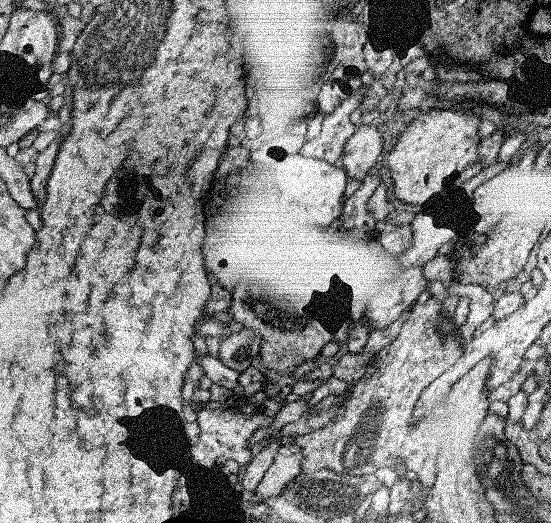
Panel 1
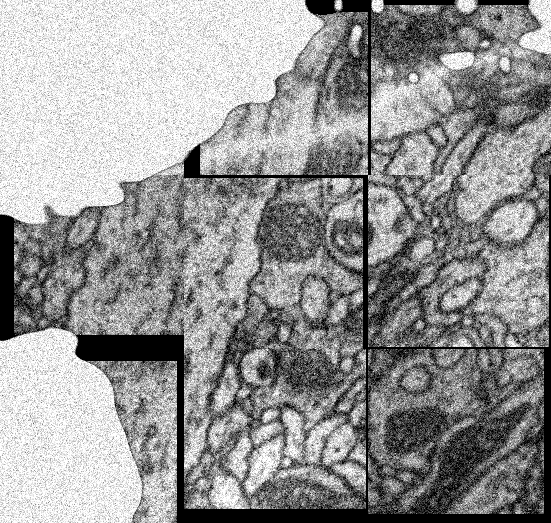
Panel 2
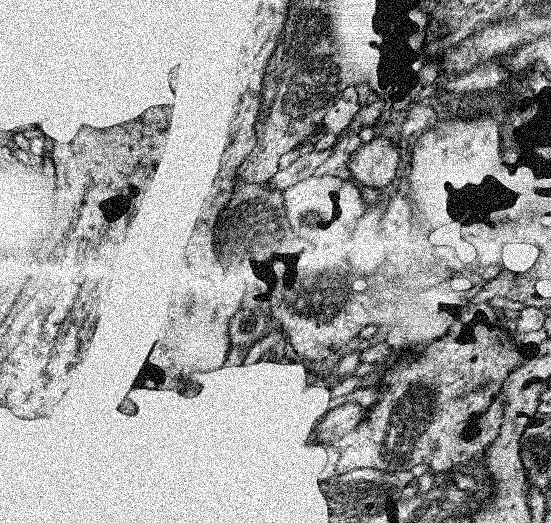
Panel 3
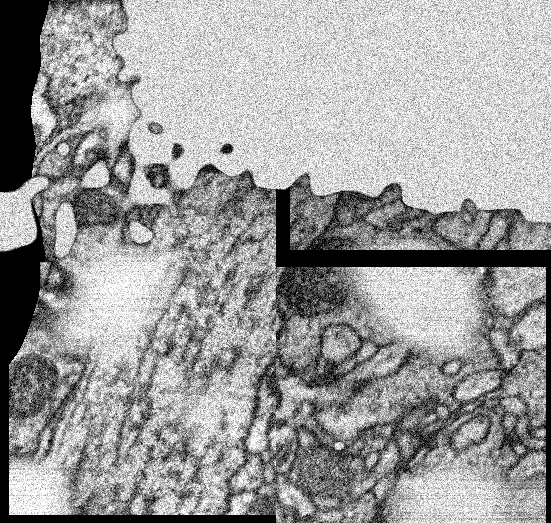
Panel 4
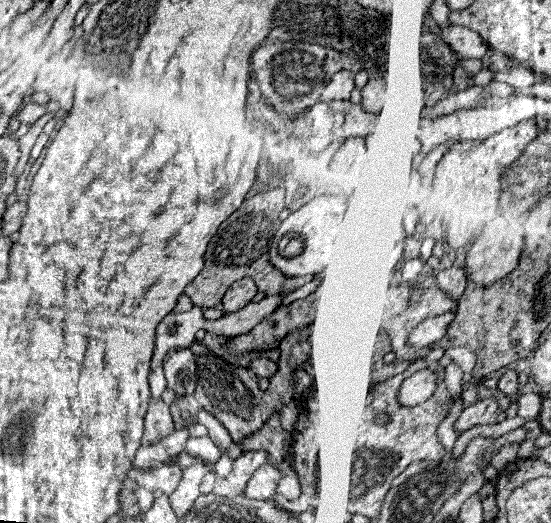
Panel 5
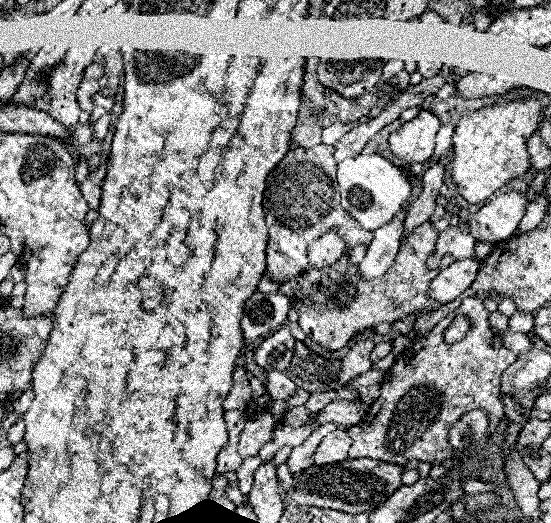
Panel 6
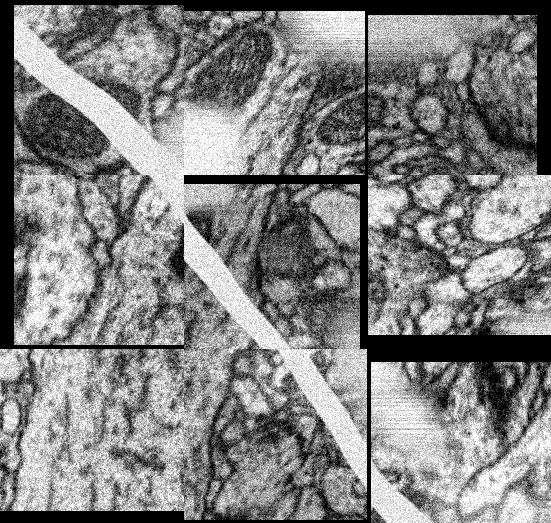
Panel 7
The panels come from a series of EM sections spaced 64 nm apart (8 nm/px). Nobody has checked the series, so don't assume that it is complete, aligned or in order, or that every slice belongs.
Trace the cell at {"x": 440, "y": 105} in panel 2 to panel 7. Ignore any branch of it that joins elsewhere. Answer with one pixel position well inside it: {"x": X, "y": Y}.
{"x": 429, "y": 109}

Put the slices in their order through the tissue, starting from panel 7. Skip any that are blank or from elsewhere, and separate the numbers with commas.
7, 1, 3, 6, 4, 5, 2

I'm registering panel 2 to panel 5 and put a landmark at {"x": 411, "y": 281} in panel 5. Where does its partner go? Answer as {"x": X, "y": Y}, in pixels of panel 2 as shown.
{"x": 423, "y": 258}

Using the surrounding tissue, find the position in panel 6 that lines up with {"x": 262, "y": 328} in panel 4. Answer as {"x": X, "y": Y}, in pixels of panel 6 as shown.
{"x": 239, "y": 258}

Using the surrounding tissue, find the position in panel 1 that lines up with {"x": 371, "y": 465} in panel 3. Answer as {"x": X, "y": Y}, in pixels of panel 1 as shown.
{"x": 336, "y": 465}

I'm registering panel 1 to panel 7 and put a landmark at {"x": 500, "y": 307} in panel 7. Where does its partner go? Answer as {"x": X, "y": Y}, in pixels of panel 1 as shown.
{"x": 446, "y": 286}

